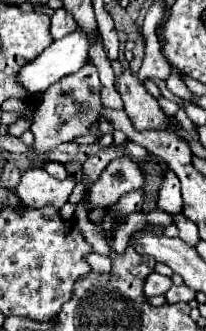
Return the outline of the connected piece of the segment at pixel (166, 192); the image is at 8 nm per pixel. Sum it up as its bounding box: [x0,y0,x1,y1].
[157,169,183,213]

